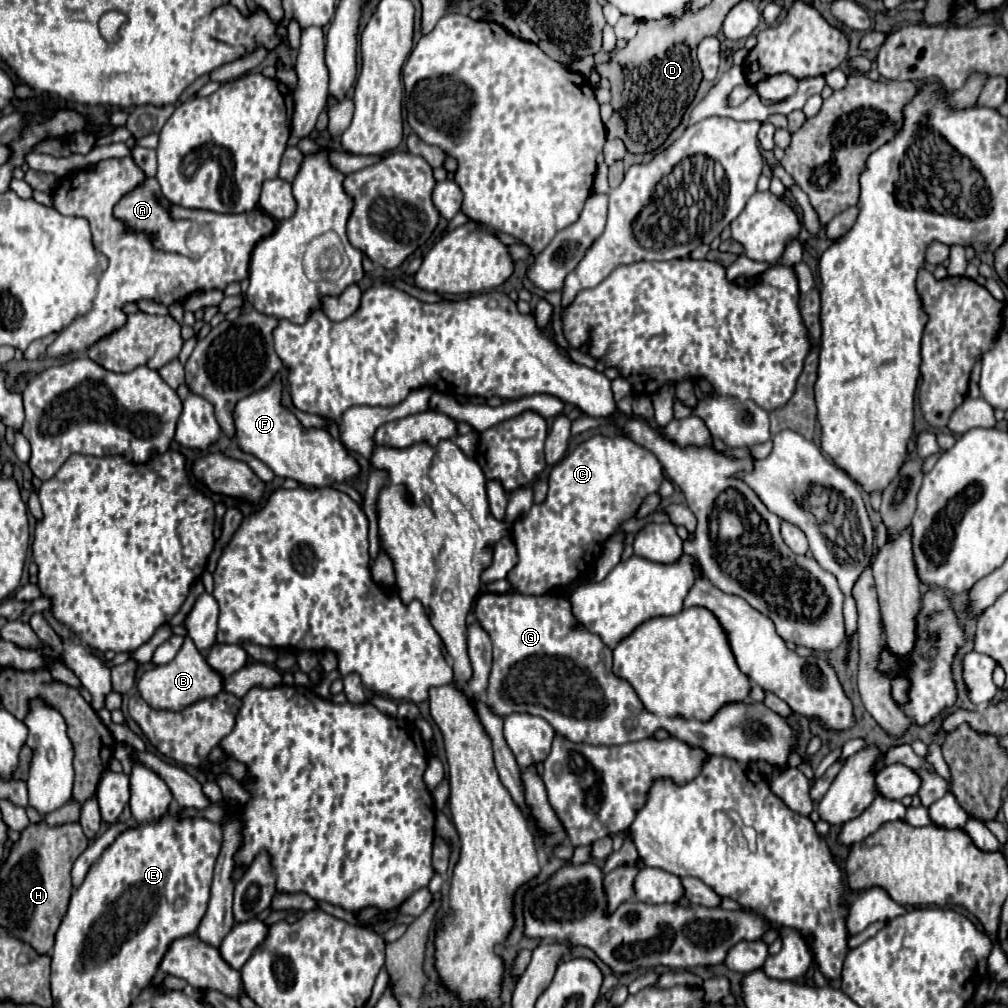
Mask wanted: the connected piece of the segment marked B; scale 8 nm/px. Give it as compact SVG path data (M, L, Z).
M185 638L185 644L179 650L179 654L175 656L175 660L171 660L169 664L163 664L163 666L153 666L151 670L147 670L139 678L137 688L149 706L163 708L163 710L179 710L179 708L185 708L185 706L201 700L201 698L219 694L223 688L223 678L219 672L213 672L213 668L209 668L207 660L195 648L193 640Z

